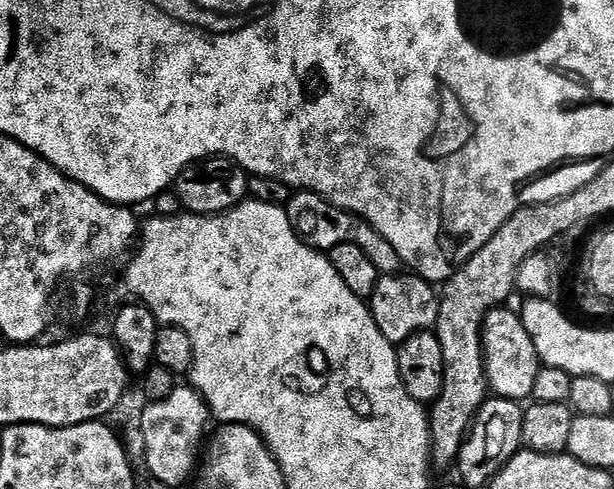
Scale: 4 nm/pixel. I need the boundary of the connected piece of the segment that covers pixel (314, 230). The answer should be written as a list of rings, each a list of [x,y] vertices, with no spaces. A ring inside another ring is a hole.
[[[296,190],[286,208],[293,229],[303,242],[314,247],[316,251],[329,253],[337,245],[348,243],[357,245],[357,249],[363,250],[369,256],[369,261],[377,265],[380,275],[398,275],[404,270],[405,265],[397,249],[393,249],[393,245],[389,245],[389,241],[385,241],[385,237],[381,237],[381,233],[377,233],[377,229],[373,229],[373,225],[366,223],[359,215],[334,207],[327,199],[322,199],[320,195],[315,195],[312,191]]]

